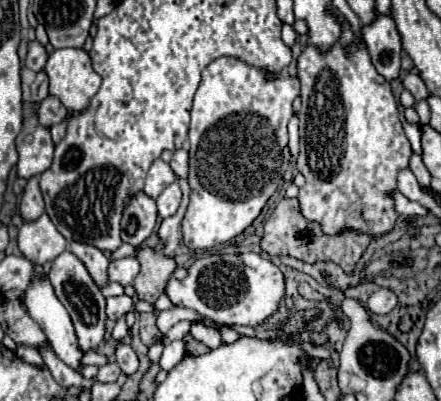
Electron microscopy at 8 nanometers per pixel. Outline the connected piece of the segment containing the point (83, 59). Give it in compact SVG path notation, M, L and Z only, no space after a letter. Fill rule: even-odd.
M61 48L55 50L45 66L45 74L49 76L49 94L59 98L61 104L69 110L69 112L81 112L87 108L87 104L91 102L91 98L95 96L95 92L101 86L101 76L91 68L91 58L85 50L77 50L77 48Z

